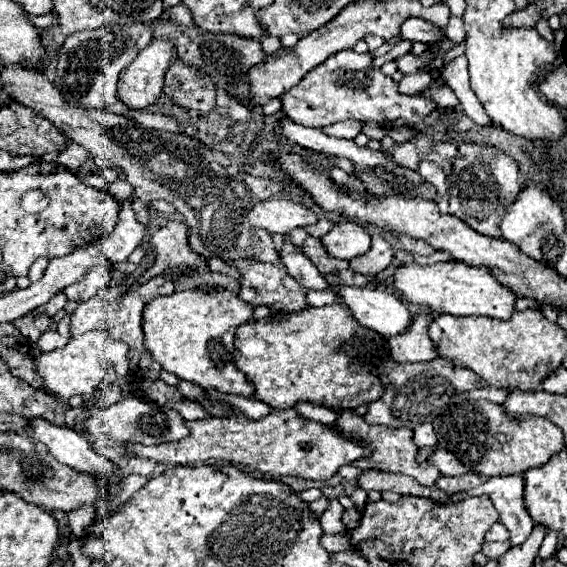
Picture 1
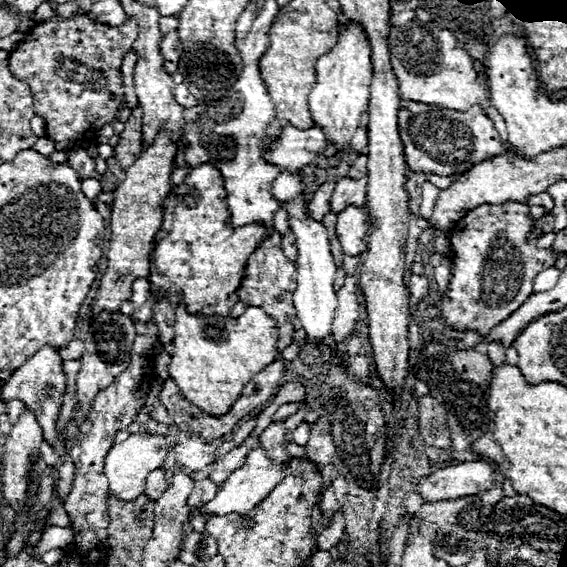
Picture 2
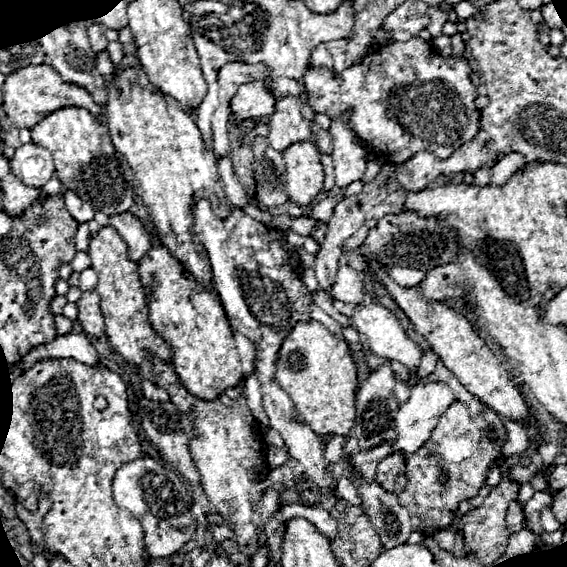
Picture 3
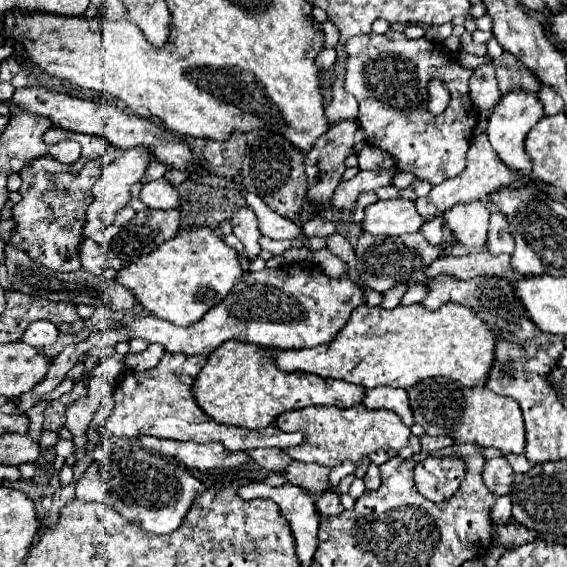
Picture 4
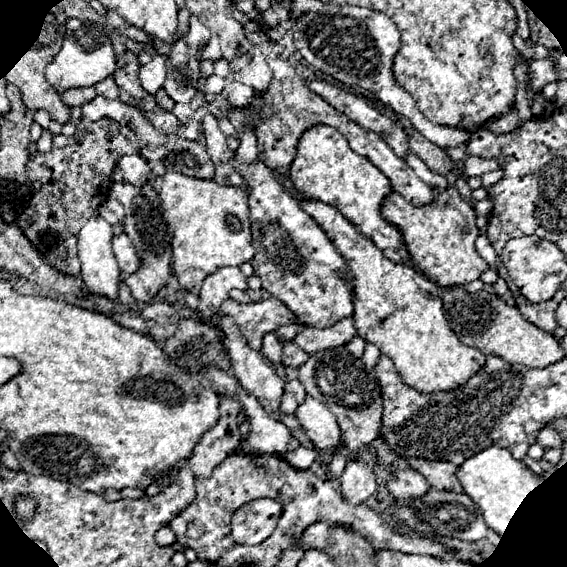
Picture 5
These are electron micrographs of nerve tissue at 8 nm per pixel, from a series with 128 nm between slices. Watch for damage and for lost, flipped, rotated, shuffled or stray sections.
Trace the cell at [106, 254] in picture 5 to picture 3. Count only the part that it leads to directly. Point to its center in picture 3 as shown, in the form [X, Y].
[414, 420]

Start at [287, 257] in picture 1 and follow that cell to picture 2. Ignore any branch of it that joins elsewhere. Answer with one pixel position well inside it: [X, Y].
[289, 250]

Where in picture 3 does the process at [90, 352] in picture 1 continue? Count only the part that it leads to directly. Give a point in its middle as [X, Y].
[307, 562]

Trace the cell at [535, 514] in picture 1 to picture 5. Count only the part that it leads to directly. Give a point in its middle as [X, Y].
[506, 404]

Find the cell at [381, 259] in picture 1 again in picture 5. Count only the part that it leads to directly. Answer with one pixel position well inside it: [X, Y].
[353, 550]

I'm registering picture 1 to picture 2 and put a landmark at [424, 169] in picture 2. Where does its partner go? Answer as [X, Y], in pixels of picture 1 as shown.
[436, 188]

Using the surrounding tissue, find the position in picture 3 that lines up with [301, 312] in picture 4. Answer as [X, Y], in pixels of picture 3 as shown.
[250, 277]

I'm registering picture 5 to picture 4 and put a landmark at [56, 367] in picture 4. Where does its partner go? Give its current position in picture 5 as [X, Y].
[190, 61]

